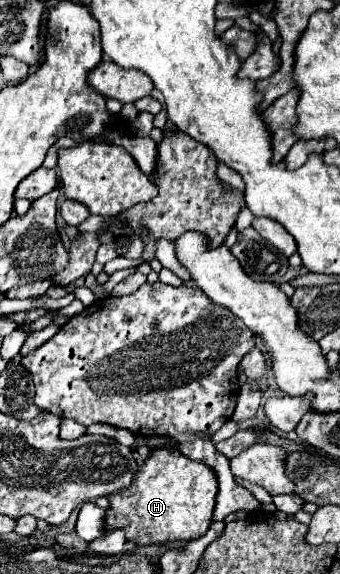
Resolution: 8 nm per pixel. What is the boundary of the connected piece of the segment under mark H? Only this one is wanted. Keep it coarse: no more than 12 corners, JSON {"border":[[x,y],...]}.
{"border":[[154,449],[108,497],[106,533],[136,545],[198,539],[216,475]]}

